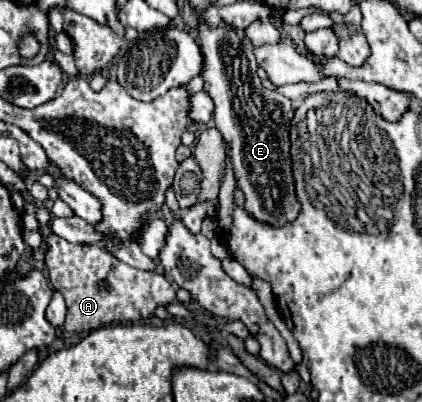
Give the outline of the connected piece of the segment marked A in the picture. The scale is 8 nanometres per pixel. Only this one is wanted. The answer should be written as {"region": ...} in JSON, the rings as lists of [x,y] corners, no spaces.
{"region":[[[53,232],[45,236],[45,266],[49,270],[51,286],[65,296],[65,302],[67,302],[67,320],[65,320],[63,328],[67,332],[91,332],[95,328],[109,326],[109,324],[137,322],[137,320],[149,318],[155,312],[157,306],[171,304],[175,300],[175,286],[163,274],[137,270],[137,268],[133,268],[133,266],[117,260],[105,248],[71,244],[67,240],[61,240],[61,236],[57,236]]]}

